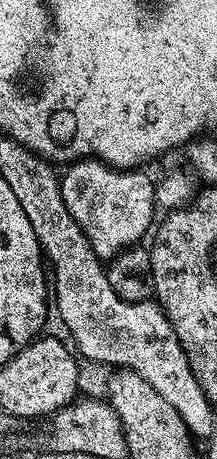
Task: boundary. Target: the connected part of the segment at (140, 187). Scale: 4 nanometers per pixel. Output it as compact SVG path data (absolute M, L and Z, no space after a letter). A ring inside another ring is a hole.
M95 158L72 161L60 176L62 202L74 214L74 222L78 222L101 262L113 260L122 250L139 245L148 227L150 232L152 215L158 212L156 185L157 181L151 180L144 170L121 170Z

